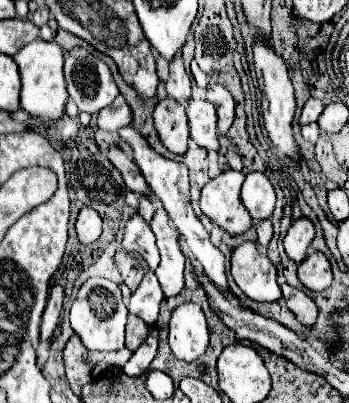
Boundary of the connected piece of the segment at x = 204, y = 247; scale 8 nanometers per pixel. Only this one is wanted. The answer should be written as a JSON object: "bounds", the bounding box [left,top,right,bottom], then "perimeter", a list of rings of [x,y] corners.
{"bounds":[118,126,230,294],"perimeter":[[[130,126],[126,128],[120,128],[118,130],[120,138],[124,142],[128,142],[132,146],[132,152],[134,152],[134,162],[138,164],[142,176],[146,178],[150,190],[158,196],[158,200],[162,202],[164,210],[168,212],[170,220],[174,222],[174,226],[180,230],[182,238],[186,240],[190,252],[194,254],[194,258],[200,262],[204,274],[208,276],[208,280],[220,288],[222,292],[228,294],[230,286],[228,286],[228,280],[226,280],[226,270],[224,270],[224,254],[210,242],[210,234],[206,232],[206,228],[202,226],[202,222],[198,220],[198,216],[194,214],[192,206],[190,206],[190,188],[188,188],[188,168],[180,162],[174,162],[174,160],[166,160],[162,156],[158,156],[148,144],[146,140],[142,140],[142,136],[138,136],[138,132],[134,132]]]}

